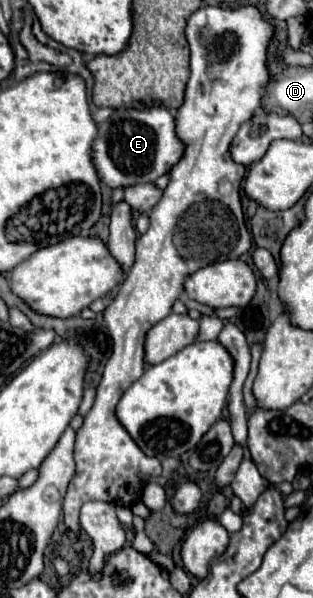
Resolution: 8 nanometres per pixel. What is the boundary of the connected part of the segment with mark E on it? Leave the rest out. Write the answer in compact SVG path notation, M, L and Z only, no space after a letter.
M162 106L148 110L116 110L110 120L98 124L98 136L92 144L92 162L96 174L112 190L154 182L158 176L166 174L180 158L182 144L178 144L178 136L174 132L174 118Z

